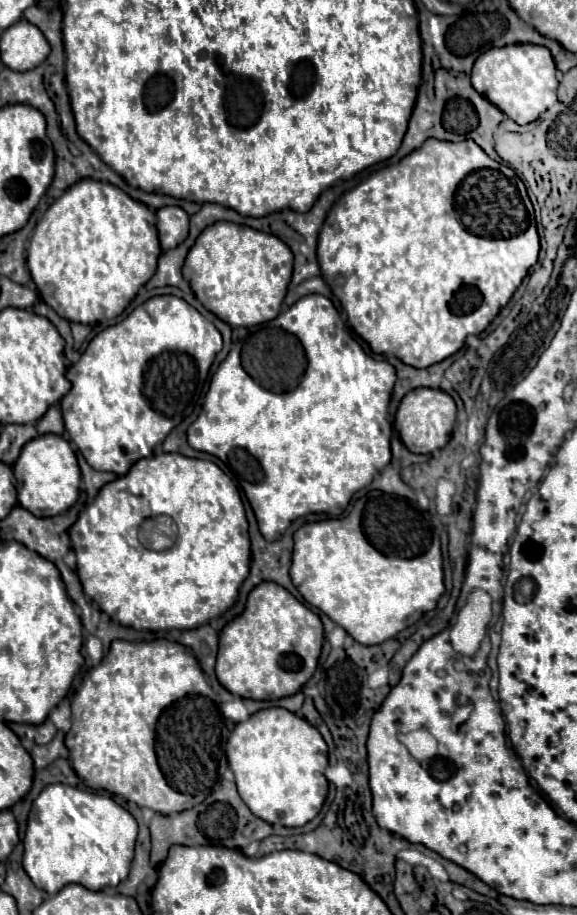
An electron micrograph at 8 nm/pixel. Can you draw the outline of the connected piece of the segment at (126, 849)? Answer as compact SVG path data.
M63 783L47 785L29 811L23 869L49 895L69 883L79 883L91 891L117 887L129 875L137 833L135 817L111 797Z

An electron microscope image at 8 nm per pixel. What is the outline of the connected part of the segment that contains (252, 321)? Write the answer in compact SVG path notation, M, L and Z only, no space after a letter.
M217 221L203 229L195 245L189 249L183 265L183 277L189 281L195 297L203 303L207 311L215 313L221 321L229 323L231 327L253 327L263 321L275 319L285 299L287 285L291 281L291 271L293 271L291 249L279 237L229 221Z

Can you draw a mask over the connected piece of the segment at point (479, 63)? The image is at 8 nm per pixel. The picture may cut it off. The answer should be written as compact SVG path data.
M505 45L485 51L475 61L473 87L487 97L495 107L507 113L517 125L527 125L557 101L557 67L551 51L541 45Z

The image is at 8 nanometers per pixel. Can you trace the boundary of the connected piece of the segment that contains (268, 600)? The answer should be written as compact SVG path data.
M263 581L249 593L243 613L221 631L215 665L217 679L227 691L243 699L267 701L289 697L315 673L321 647L321 619L281 585Z

